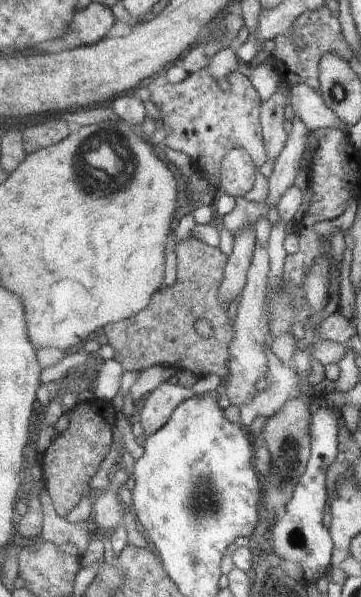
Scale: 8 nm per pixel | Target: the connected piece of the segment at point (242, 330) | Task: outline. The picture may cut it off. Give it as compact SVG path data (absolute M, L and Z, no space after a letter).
M254 247L246 273L246 282L241 289L240 300L236 308L233 323L233 337L229 341L229 359L225 376L225 397L231 405L243 405L251 401L258 391L255 383L265 375L265 353L263 353L263 330L261 321L264 319L264 297L269 273L269 259L263 247Z

